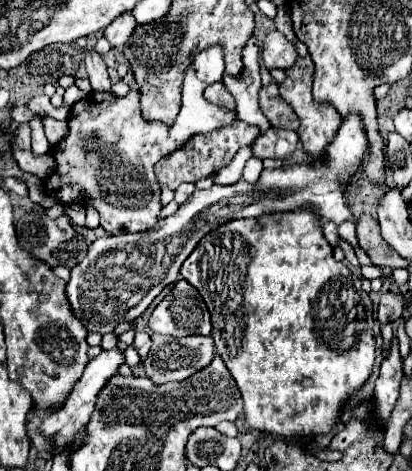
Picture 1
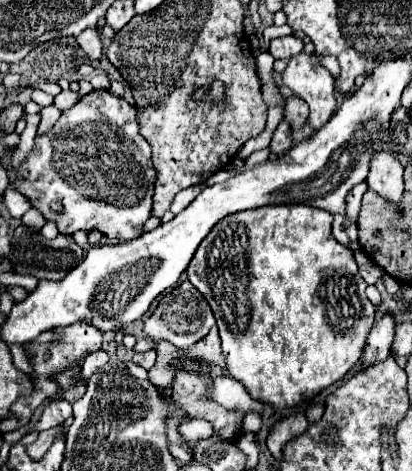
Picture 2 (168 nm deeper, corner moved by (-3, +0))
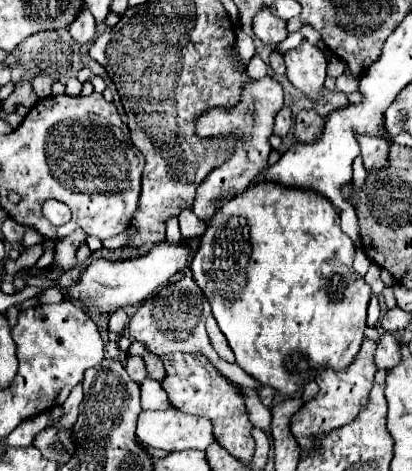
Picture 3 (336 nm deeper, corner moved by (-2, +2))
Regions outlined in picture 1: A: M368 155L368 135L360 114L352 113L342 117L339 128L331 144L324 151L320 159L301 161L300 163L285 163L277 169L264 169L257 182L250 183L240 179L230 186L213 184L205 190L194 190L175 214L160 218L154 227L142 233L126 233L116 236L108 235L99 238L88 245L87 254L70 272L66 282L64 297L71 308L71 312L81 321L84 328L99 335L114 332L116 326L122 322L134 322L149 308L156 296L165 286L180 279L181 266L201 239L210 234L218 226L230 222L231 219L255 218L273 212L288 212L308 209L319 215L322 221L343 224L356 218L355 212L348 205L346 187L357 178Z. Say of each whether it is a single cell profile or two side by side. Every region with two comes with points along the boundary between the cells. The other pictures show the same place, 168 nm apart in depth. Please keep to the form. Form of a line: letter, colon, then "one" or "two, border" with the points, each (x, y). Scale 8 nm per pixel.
A: one

